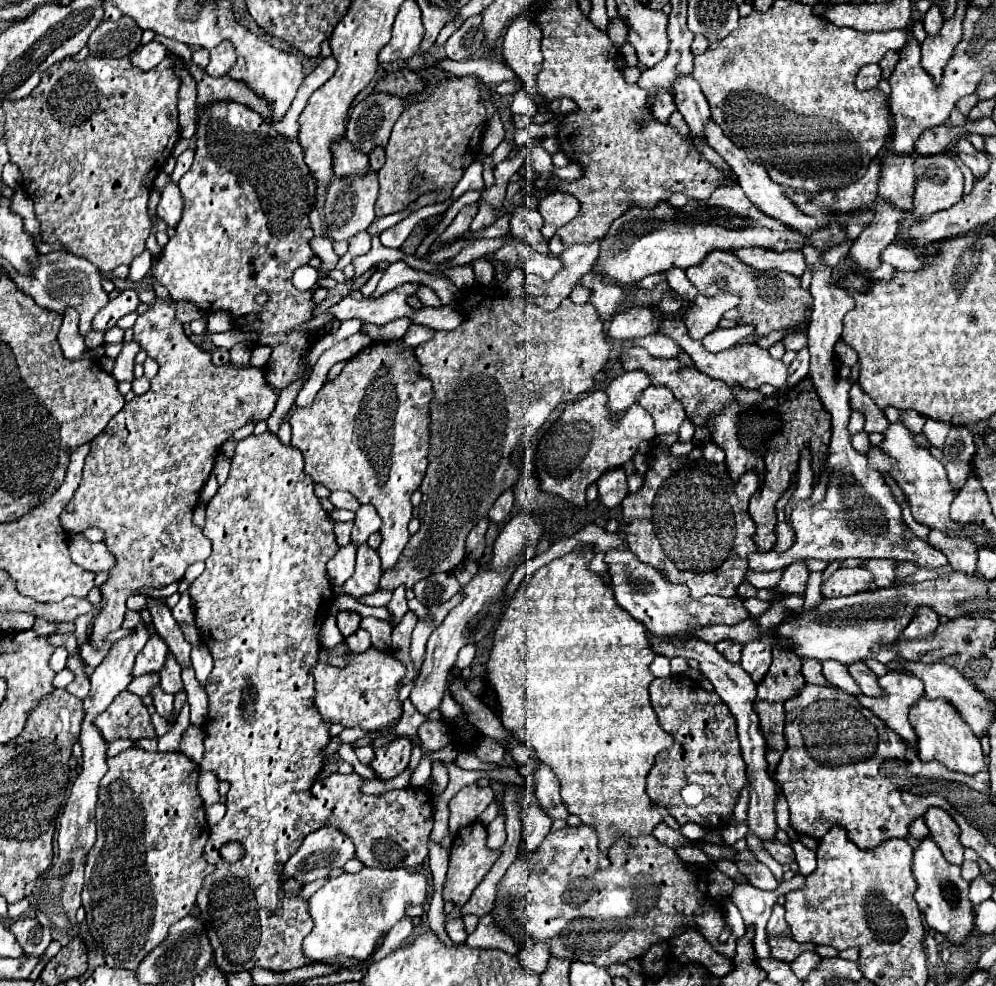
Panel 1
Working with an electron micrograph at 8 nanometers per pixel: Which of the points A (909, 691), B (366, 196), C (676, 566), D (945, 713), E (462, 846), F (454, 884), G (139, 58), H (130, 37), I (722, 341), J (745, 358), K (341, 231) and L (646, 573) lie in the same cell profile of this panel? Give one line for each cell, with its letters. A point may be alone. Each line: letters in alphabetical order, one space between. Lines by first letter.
A
B K
C
D
E F
G
H
I
J
L

